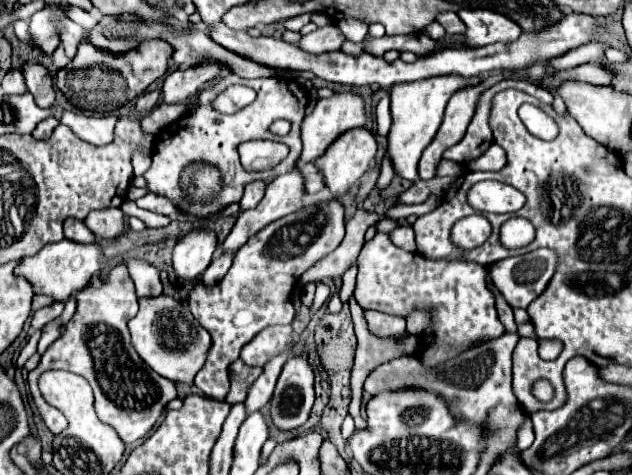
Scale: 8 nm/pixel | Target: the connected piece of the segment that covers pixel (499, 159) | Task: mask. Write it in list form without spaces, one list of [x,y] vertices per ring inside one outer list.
[[[492,143],[486,153],[482,153],[476,161],[470,161],[468,167],[472,171],[500,171],[506,165],[506,153],[500,145]]]

